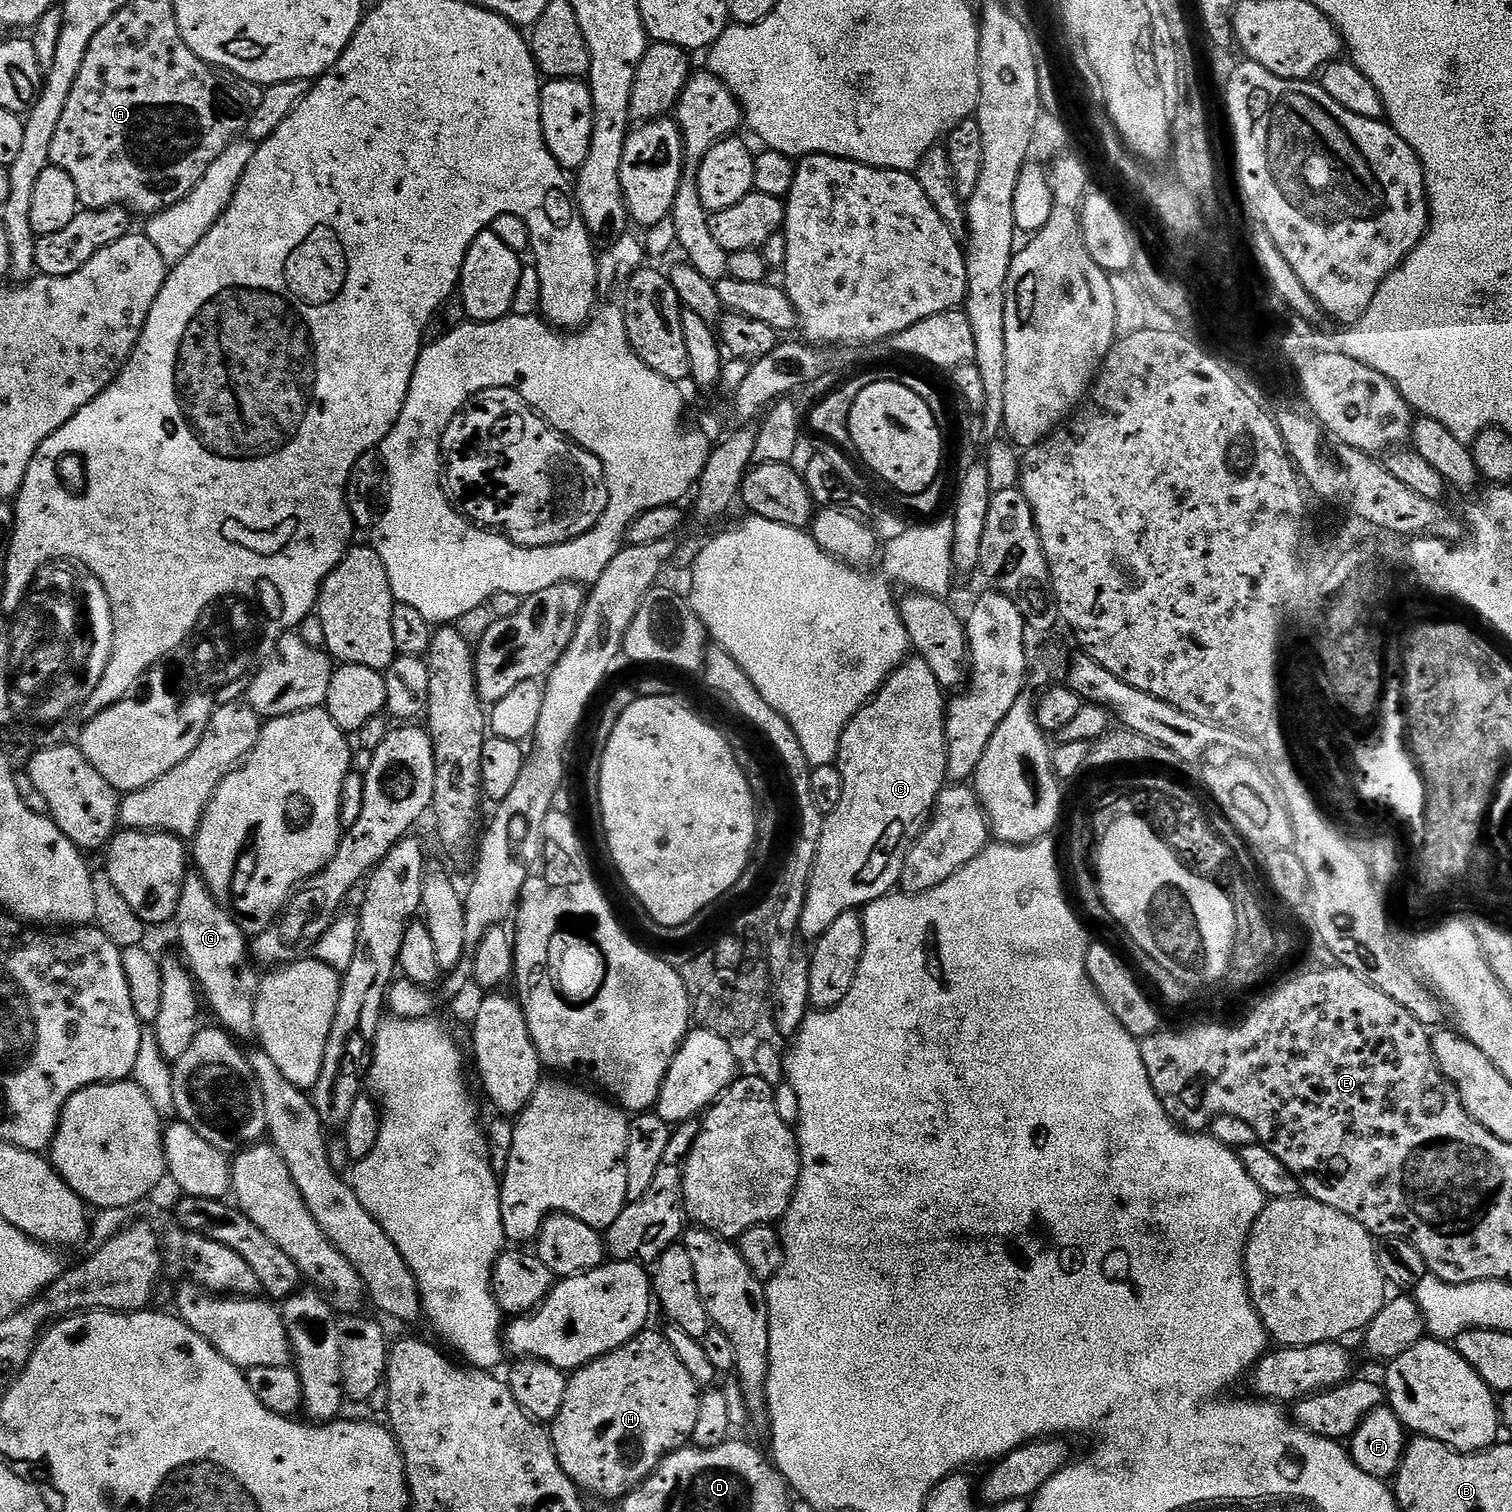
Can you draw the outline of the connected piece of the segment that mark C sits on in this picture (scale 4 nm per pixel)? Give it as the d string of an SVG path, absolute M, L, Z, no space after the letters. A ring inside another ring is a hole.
M912 654L889 674L888 681L858 710L858 714L852 716L842 734L834 761L842 774L842 802L838 802L834 811L827 813L820 830L806 906L802 906L800 936L803 939L809 942L819 940L838 914L863 909L889 895L899 885L909 849L909 845L904 844L904 835L915 820L923 821L929 815L948 780L945 711L945 689L941 688L938 678L934 678L930 666L926 666L920 656Z

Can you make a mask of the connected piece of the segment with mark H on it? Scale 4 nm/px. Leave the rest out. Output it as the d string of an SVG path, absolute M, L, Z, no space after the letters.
M652 1331L639 1332L634 1339L626 1342L622 1347L616 1348L605 1356L599 1356L598 1359L591 1360L588 1364L583 1364L581 1368L577 1368L575 1372L568 1376L566 1398L562 1398L562 1410L558 1410L555 1420L551 1421L550 1435L562 1470L575 1482L577 1489L581 1493L587 1494L589 1492L590 1495L601 1496L604 1500L617 1499L616 1501L619 1501L627 1496L628 1493L633 1492L671 1452L676 1452L679 1448L685 1447L692 1439L695 1422L698 1419L698 1408L702 1393L701 1385L696 1384L694 1378L690 1378L690 1374L686 1371L686 1366L682 1366L678 1354L674 1354L674 1346L670 1346L667 1335L663 1331Z

